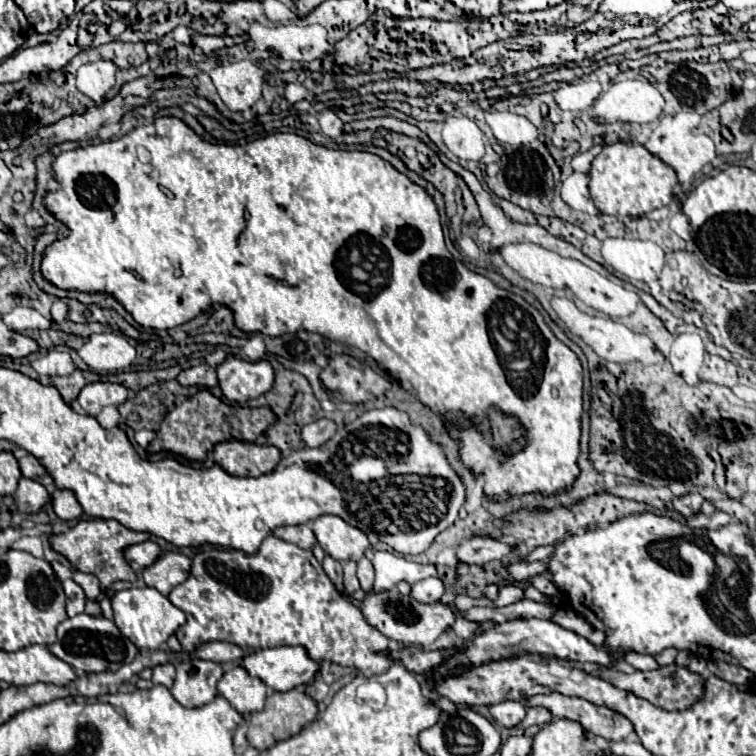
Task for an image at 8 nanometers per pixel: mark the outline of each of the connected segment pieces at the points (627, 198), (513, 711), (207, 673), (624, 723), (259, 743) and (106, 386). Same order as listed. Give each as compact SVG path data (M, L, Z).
M622 141L606 145L602 153L594 157L590 169L590 197L600 213L612 217L636 217L668 205L676 183L676 173L672 173L656 155L648 153L646 147Z
M502 701L490 707L490 715L498 725L512 729L512 727L518 727L526 717L526 707L524 703L518 703L518 701Z
M188 659L176 663L176 679L170 693L184 707L202 707L210 703L216 693L216 683L223 676L220 663L204 659Z
M550 693L548 697L536 695L528 699L528 705L540 705L550 709L554 717L578 721L586 731L610 741L622 741L632 733L632 723L624 715L578 697L564 697L560 693Z
M290 689L286 693L274 691L266 697L264 709L260 713L252 713L250 727L248 727L248 741L258 751L264 751L268 747L272 747L276 741L296 735L302 727L306 727L308 723L312 723L316 719L316 713L318 713L316 701L310 699L306 693L302 693L298 689Z
M90 383L78 395L78 403L88 415L98 415L106 405L118 407L126 399L128 399L128 389L116 383Z

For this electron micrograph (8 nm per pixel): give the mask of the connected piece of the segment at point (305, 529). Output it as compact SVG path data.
M294 525L294 527L278 527L272 531L274 537L280 537L282 541L300 545L302 549L312 549L312 545L316 543L314 533L310 529L310 525Z

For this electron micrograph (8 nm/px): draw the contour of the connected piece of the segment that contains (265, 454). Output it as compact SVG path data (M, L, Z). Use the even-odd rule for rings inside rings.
M224 441L214 447L214 461L238 477L260 477L272 473L280 463L280 449L272 445L256 445L246 441Z

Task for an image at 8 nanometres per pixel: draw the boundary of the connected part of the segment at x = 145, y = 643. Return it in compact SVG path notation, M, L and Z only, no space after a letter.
M132 587L126 591L118 591L112 599L112 609L116 627L142 651L164 649L168 637L186 623L186 615L178 607L174 607L168 597L152 587Z

